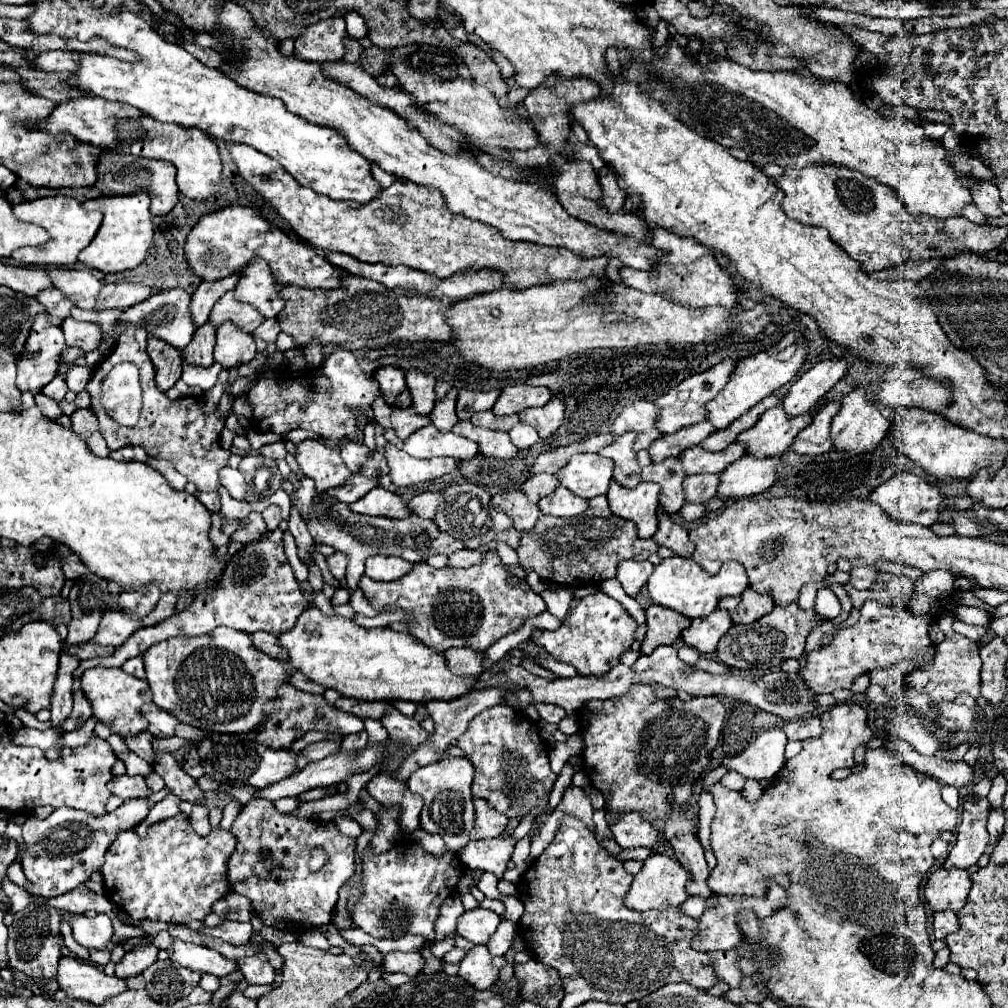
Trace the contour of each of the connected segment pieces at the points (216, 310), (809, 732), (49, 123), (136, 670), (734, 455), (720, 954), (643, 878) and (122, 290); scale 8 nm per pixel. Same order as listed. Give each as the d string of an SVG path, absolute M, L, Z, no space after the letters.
M229 291L225 297L219 299L219 303L213 307L211 311L211 317L209 321L213 325L219 325L223 321L233 321L235 325L239 325L243 331L247 333L253 333L261 323L263 323L263 315L255 309L255 307L249 307L247 303L241 303L239 299L235 299L233 291Z
M805 717L805 719L799 719L799 721L785 723L783 731L791 741L795 741L795 739L805 741L805 739L811 739L811 737L819 737L823 733L823 727L821 727L819 717Z
M81 97L57 103L49 117L31 125L49 135L69 133L81 143L95 145L103 151L133 153L149 159L163 159L177 167L177 185L185 197L209 199L221 193L221 155L211 137L197 127L181 127L177 123L157 123L157 119L129 107L125 103L111 103L101 97Z
M139 655L139 657L129 659L121 669L123 669L123 671L127 671L129 675L133 675L133 677L145 679L145 667L143 667L143 657L141 657L141 655Z
M735 441L719 453L717 451L705 451L701 445L697 445L697 447L683 451L679 459L683 461L683 469L685 469L687 475L721 473L721 471L727 469L727 465L741 459L741 455L745 455L745 453L747 453L745 447L739 441Z
M735 949L731 951L713 951L709 953L713 957L715 973L721 981L725 981L729 987L739 987L743 973L739 969L739 955Z
M653 853L643 863L641 871L633 877L633 885L625 897L625 905L635 911L647 911L647 909L659 909L659 907L679 907L685 899L689 899L689 893L685 889L687 881L689 881L689 875L675 857Z
M111 283L101 289L95 309L127 309L149 299L153 293L157 289L143 283Z

